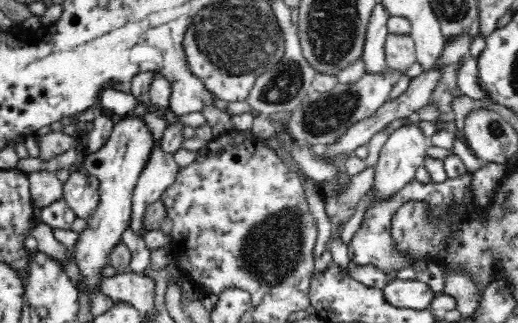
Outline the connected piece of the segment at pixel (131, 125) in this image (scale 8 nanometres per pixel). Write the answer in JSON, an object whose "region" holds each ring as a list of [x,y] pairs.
{"region":[[[134,112],[122,116],[122,118],[114,124],[110,138],[108,138],[106,144],[94,154],[88,155],[84,153],[83,159],[79,163],[79,171],[95,176],[98,182],[98,206],[96,206],[96,210],[92,212],[92,216],[86,218],[86,228],[79,233],[77,242],[72,248],[72,253],[74,253],[74,259],[80,273],[80,279],[78,280],[76,288],[78,288],[78,292],[86,291],[86,293],[90,293],[90,306],[93,296],[102,293],[99,292],[101,282],[110,277],[106,276],[103,270],[111,264],[111,253],[114,252],[114,248],[124,246],[122,234],[129,228],[131,223],[133,192],[136,188],[140,173],[147,165],[153,148],[156,146],[156,138],[152,136],[152,132],[150,132],[145,119],[145,117],[134,115]]]}

